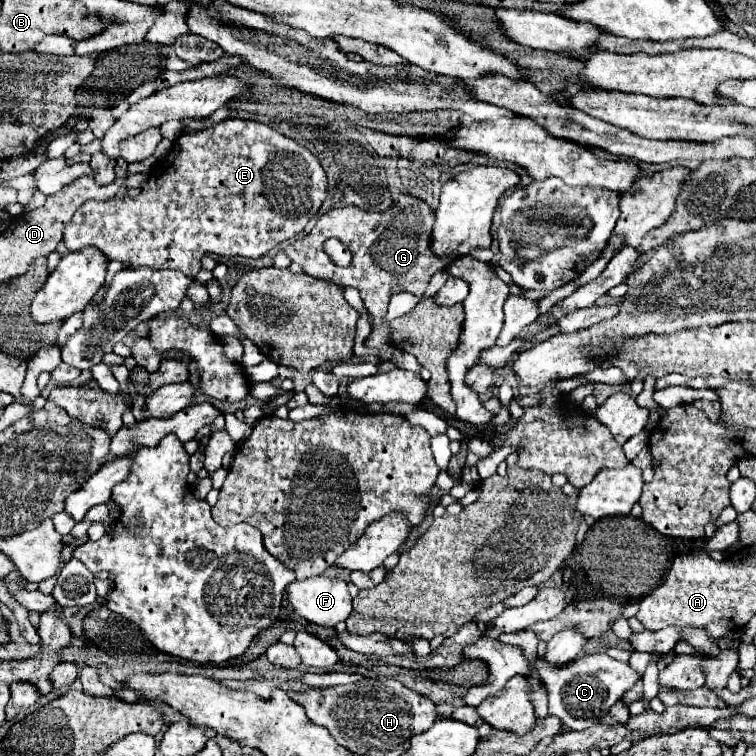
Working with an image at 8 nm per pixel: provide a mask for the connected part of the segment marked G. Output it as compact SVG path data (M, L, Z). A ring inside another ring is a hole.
M402 195L392 205L392 209L384 213L368 213L356 205L332 209L318 219L318 223L312 227L308 235L284 247L284 253L294 263L298 263L304 269L304 273L312 277L324 277L342 287L358 289L374 321L372 333L368 335L368 339L364 339L364 347L386 349L386 347L392 347L390 343L392 329L388 327L386 311L388 311L388 299L394 287L400 285L404 291L416 297L422 297L432 275L438 271L444 271L452 263L452 257L438 257L430 253L432 227L434 227L434 209L430 209L426 201L414 195ZM332 237L342 241L352 253L352 261L348 267L336 265L326 255L324 243Z

